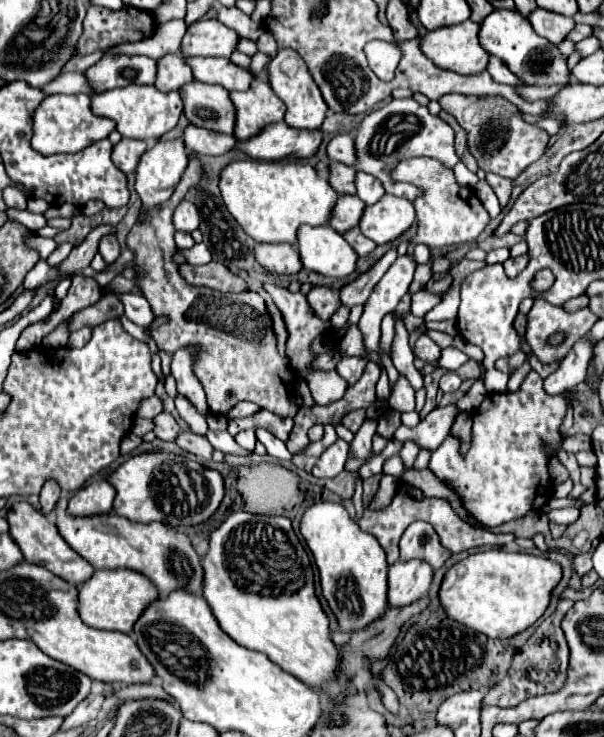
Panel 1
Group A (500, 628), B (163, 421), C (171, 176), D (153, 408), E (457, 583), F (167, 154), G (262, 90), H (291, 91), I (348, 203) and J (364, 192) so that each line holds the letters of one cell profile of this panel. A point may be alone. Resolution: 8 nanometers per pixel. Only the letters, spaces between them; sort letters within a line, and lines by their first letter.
A E
B
C F
D
G
H
I
J

